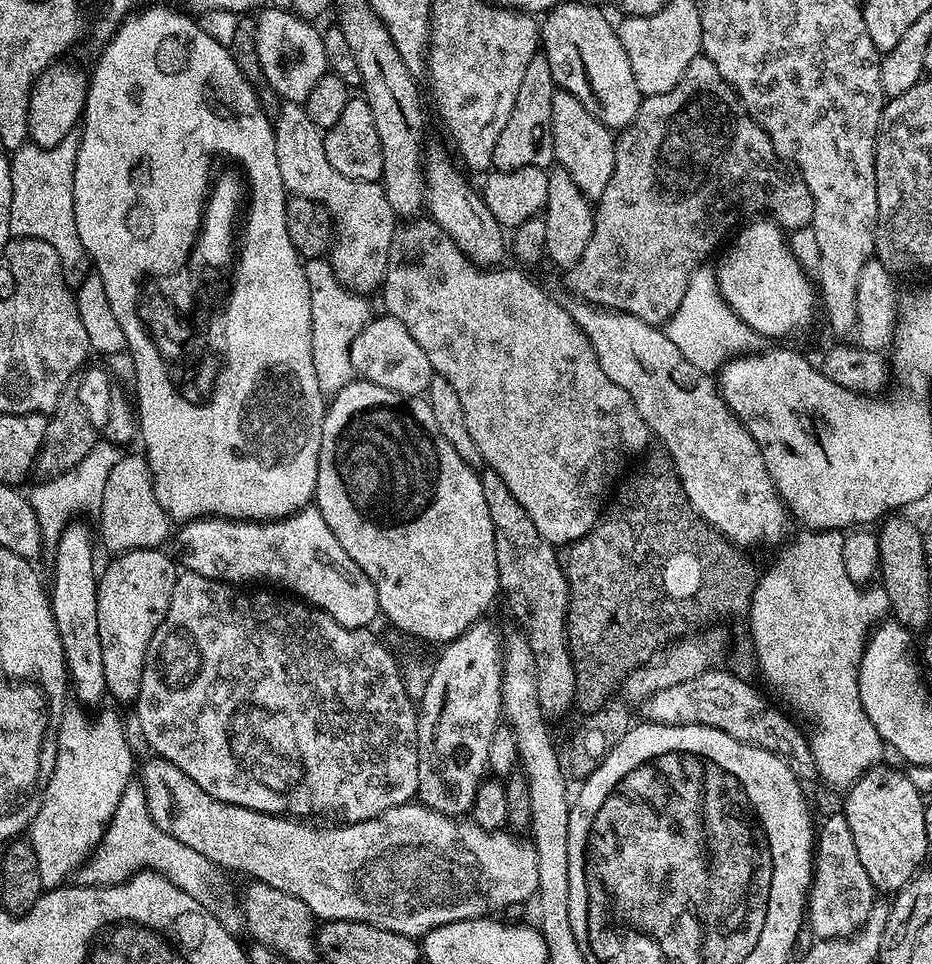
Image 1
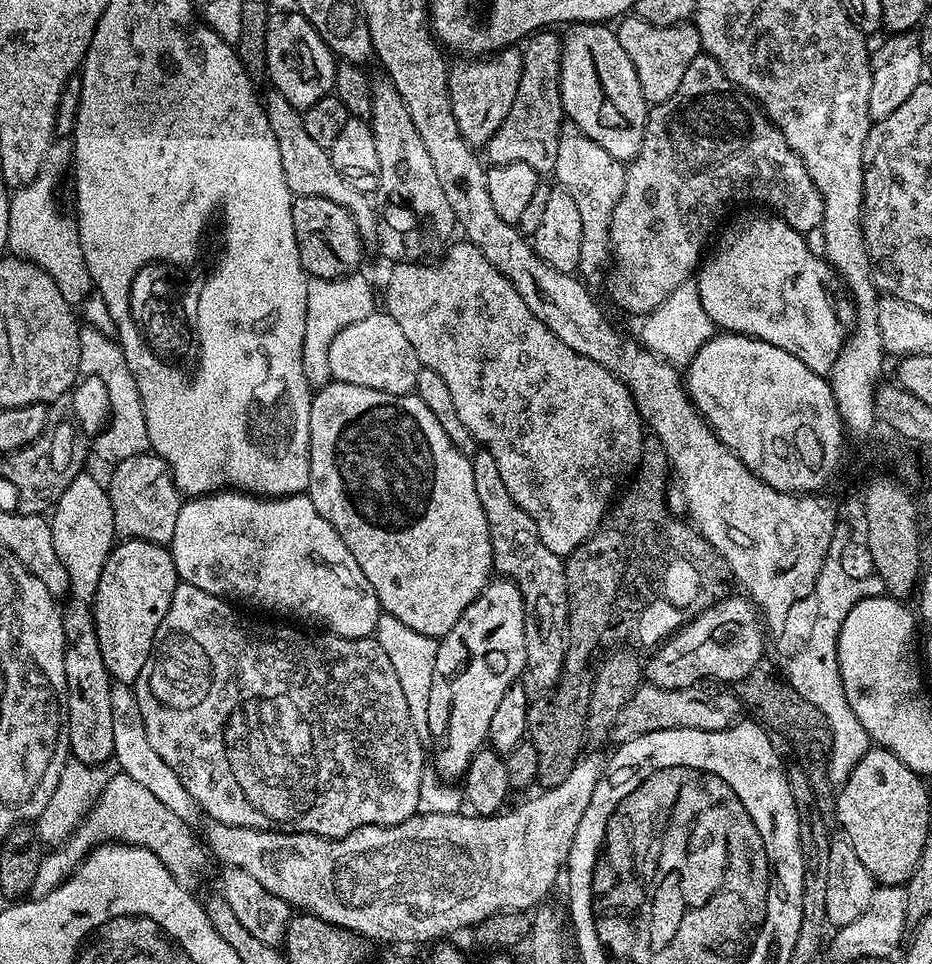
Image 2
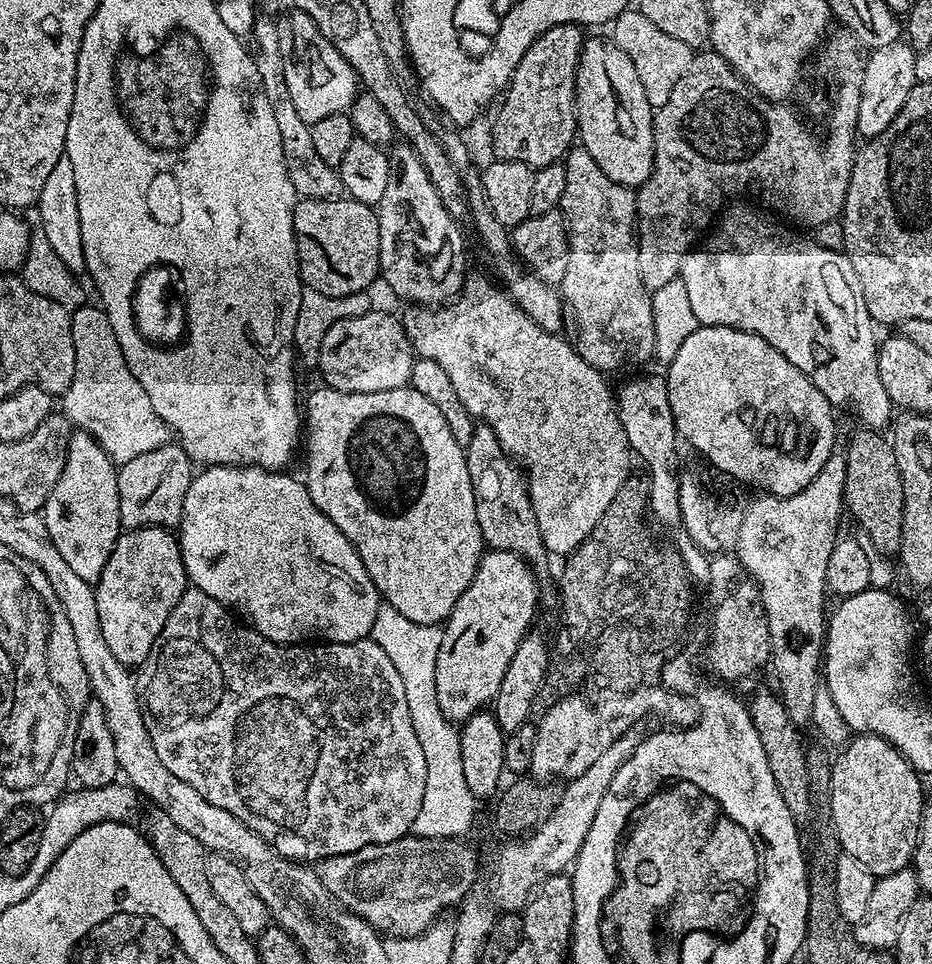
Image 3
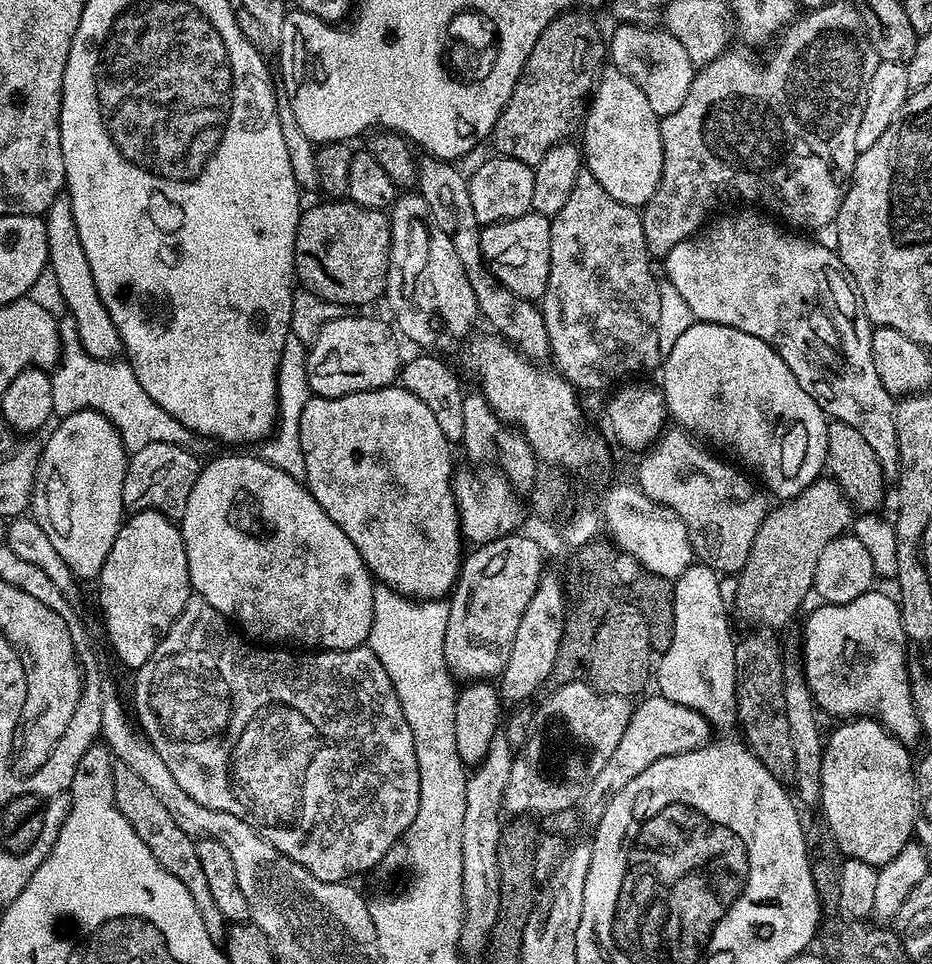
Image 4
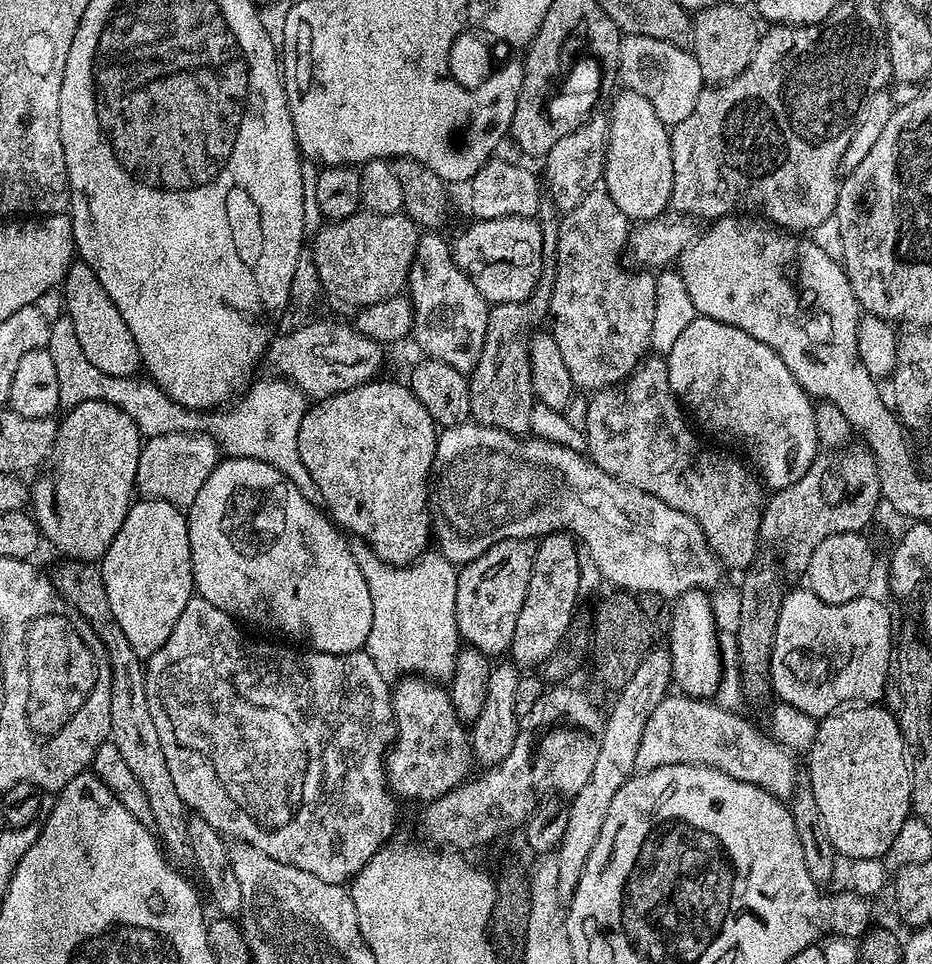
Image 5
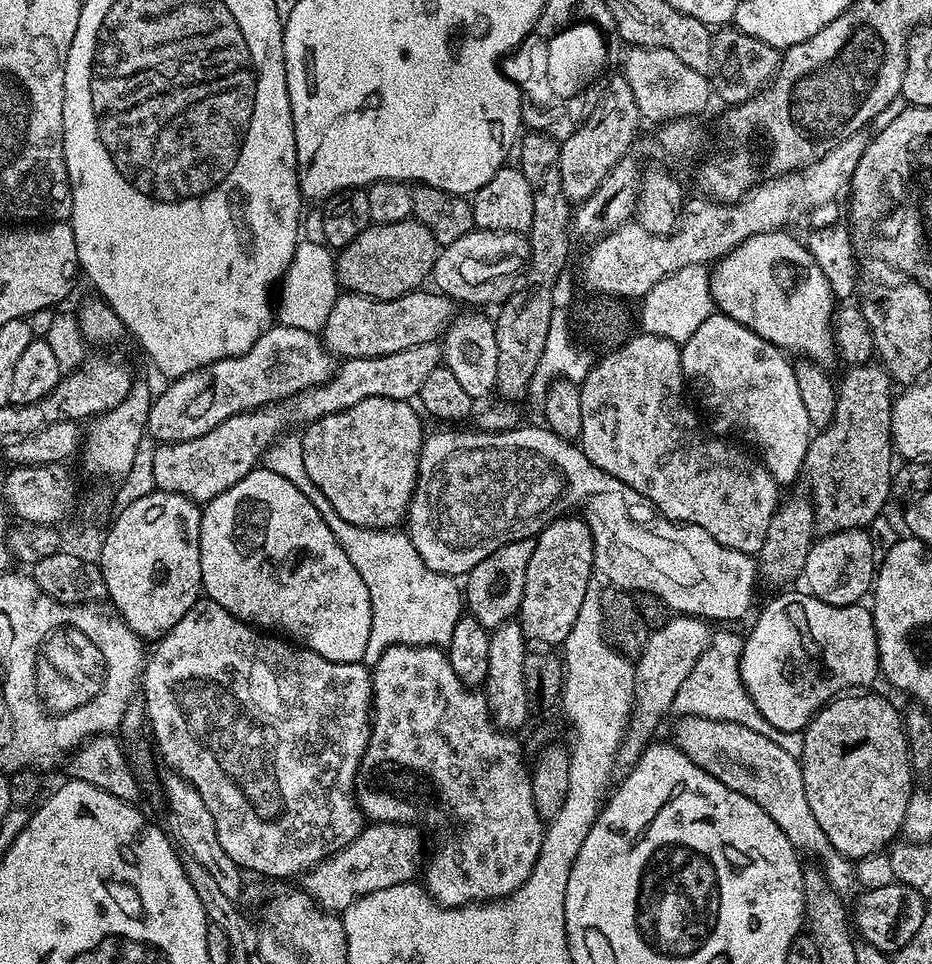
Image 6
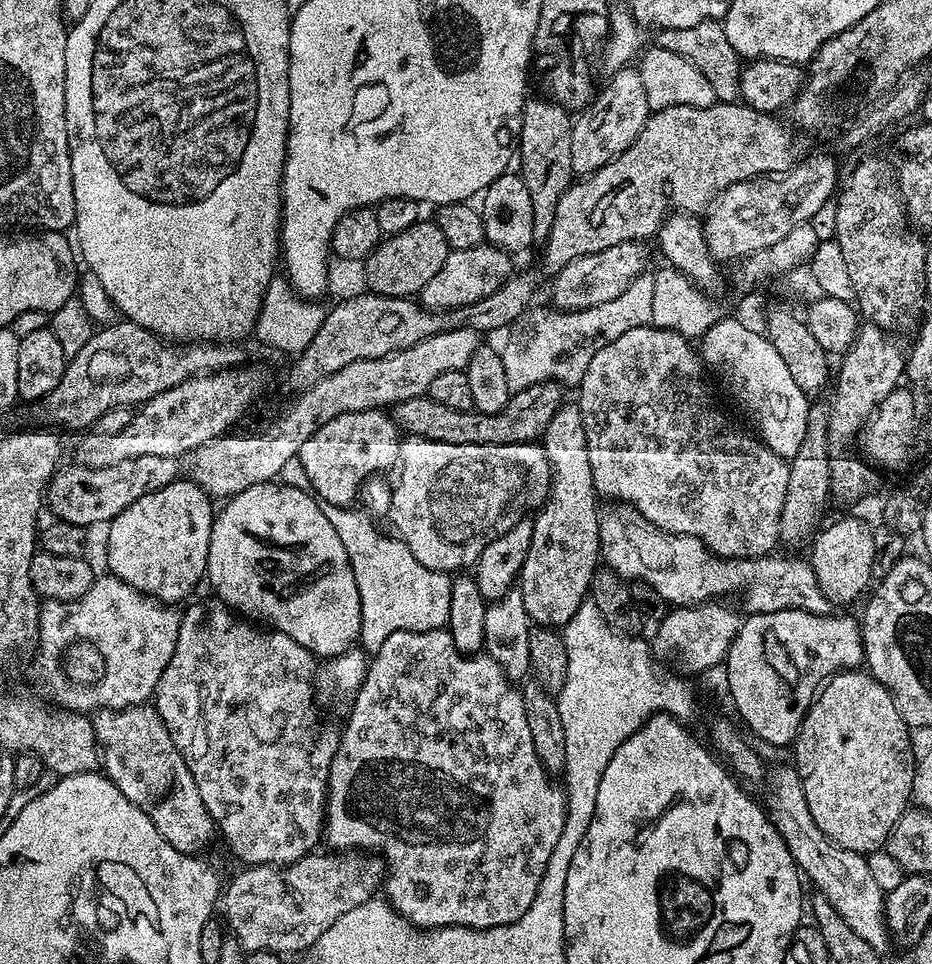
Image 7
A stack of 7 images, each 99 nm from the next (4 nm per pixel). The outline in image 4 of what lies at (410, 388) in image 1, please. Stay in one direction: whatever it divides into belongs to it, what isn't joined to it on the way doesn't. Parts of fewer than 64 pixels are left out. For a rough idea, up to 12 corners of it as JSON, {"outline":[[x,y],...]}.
{"outline":[[372,316],[326,322],[308,348],[318,396],[395,385],[397,337]]}

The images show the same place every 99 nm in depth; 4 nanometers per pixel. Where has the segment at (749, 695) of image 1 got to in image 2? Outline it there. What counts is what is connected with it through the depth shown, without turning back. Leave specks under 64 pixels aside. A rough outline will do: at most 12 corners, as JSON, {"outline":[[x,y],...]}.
{"outline":[[659,688],[632,695],[610,733],[717,732],[742,716],[735,691]]}

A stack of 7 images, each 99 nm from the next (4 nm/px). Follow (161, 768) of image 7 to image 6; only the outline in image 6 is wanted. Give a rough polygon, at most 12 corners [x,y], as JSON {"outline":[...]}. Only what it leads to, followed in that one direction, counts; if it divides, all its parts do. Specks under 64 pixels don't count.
{"outline":[[175,774],[164,780],[179,847],[239,901],[245,873],[222,850],[202,794]]}

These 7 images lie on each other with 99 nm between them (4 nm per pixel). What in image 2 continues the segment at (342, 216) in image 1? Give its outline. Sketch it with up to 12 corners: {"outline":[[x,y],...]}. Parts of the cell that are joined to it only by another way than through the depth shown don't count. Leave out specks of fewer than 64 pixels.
{"outline":[[281,92],[263,101],[293,197],[321,196],[354,218],[360,239],[382,223],[369,193],[346,182]]}

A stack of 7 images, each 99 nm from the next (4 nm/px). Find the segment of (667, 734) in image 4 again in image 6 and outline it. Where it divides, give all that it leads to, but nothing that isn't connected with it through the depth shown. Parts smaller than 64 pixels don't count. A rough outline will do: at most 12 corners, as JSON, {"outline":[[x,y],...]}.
{"outline":[[675,722],[690,762],[758,802],[837,895],[853,861],[830,846],[797,757],[734,722]]}

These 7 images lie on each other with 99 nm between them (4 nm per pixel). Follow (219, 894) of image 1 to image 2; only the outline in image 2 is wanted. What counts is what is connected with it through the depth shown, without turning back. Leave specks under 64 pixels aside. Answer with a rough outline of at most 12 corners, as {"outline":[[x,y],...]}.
{"outline":[[117,771],[82,823],[41,855],[37,900],[109,842],[150,850],[175,880],[210,856],[193,825]]}

